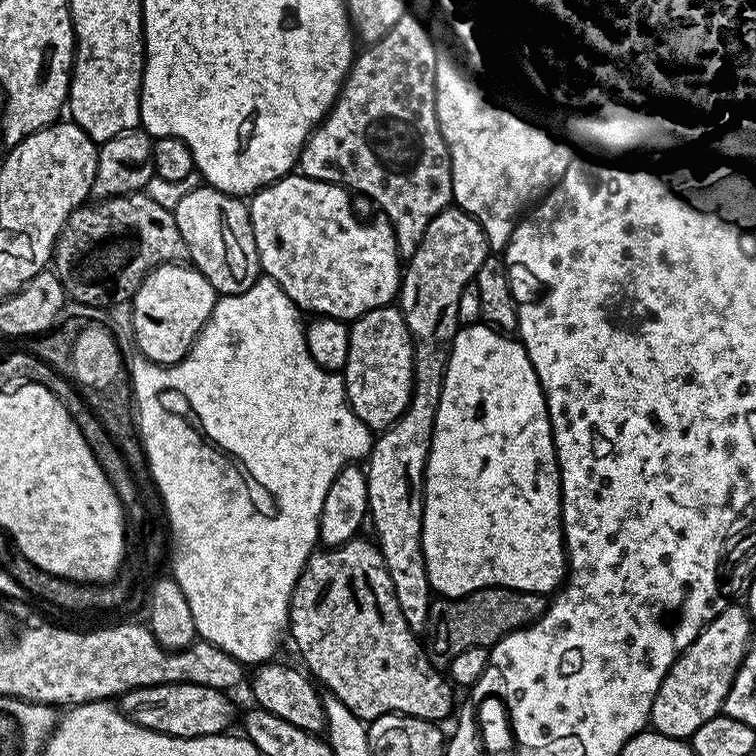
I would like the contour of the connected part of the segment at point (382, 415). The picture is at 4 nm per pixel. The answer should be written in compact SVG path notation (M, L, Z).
M399 307L375 308L351 321L350 350L346 354L346 366L343 370L344 389L348 395L348 404L367 428L383 430L403 414L412 397L412 335L404 321Z

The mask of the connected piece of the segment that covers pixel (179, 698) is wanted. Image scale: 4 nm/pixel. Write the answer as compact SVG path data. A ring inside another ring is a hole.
M194 682L142 686L119 697L118 707L126 718L133 720L146 730L170 734L178 738L202 738L222 736L229 731L232 723L237 723L236 704L226 692L214 690L214 686L202 686Z

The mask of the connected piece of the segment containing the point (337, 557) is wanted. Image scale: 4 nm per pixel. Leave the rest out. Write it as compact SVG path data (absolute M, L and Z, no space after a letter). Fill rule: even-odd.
M353 538L337 548L313 551L312 557L306 562L306 566L292 591L292 601L288 603L288 622L290 625L290 636L292 632L292 640L296 643L296 648L300 651L301 658L304 659L305 665L303 664L303 667L311 673L317 685L323 686L325 689L328 687L327 691L331 695L337 696L359 720L371 722L380 716L388 715L389 712L398 712L402 716L417 716L423 720L444 722L448 715L450 715L449 717L453 715L453 685L450 683L449 677L441 669L431 664L428 660L428 653L425 652L424 645L418 639L417 633L412 632L406 622L406 618L402 618L402 610L398 606L398 598L394 594L394 582L390 582L390 574L384 568L384 559L380 549L371 539Z

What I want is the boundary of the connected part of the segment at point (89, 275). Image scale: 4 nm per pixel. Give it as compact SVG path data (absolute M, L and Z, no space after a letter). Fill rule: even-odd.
M147 191L127 192L124 196L88 202L75 208L64 224L56 246L52 249L51 267L62 282L65 293L72 296L77 305L111 310L117 304L128 304L157 264L178 264L188 260L188 247L182 242L173 209L160 206L148 196Z

